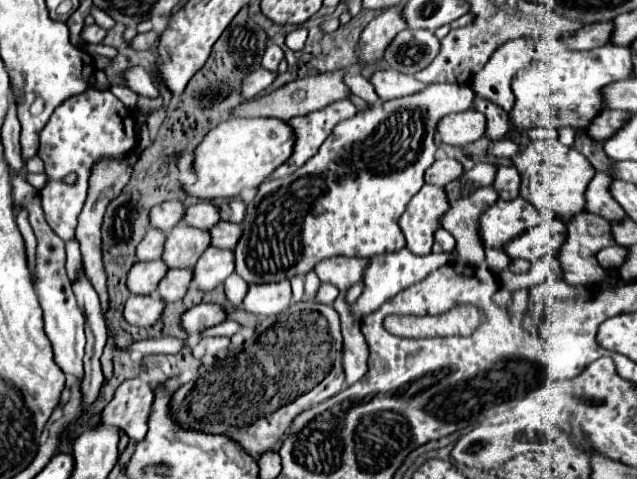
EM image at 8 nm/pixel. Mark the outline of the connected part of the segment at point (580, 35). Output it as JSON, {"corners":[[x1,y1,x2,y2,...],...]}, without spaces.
{"corners":[[600,22,600,24,590,24,586,28,582,28,580,32,568,36,564,40,564,46,570,50,590,50,590,48,598,48,610,42,610,34,612,34,612,22]]}

